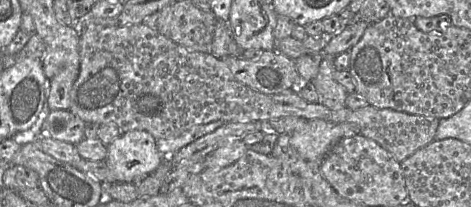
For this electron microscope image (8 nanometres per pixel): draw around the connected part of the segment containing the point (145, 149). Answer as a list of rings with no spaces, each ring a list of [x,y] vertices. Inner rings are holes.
[[[132,130],[122,133],[107,145],[105,162],[116,183],[137,184],[158,168],[164,156],[169,155],[162,155],[158,151],[156,139],[149,132]]]

